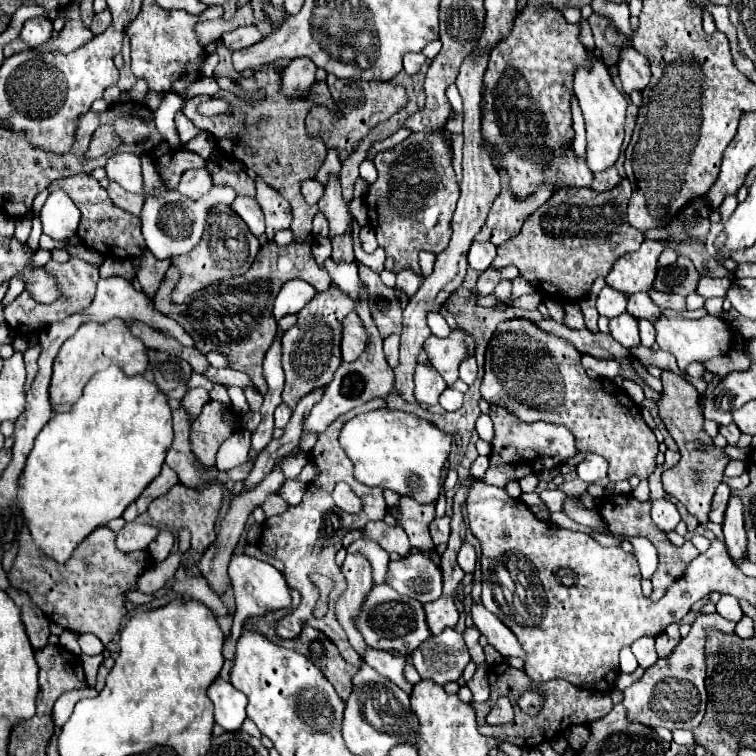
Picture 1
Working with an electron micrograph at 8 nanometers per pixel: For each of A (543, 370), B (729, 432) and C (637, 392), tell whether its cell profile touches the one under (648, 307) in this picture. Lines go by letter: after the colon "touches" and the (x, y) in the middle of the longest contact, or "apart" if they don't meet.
A: apart
B: apart
C: apart

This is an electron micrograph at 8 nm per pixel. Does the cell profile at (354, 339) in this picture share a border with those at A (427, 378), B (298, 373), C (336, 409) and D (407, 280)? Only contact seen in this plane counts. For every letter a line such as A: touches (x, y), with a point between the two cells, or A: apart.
A: apart
B: touches (341, 335)
C: touches (367, 337)
D: apart

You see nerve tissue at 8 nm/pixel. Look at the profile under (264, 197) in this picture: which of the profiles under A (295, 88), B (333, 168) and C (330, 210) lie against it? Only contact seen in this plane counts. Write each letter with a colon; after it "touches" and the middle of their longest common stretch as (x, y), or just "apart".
A: apart
B: apart
C: apart

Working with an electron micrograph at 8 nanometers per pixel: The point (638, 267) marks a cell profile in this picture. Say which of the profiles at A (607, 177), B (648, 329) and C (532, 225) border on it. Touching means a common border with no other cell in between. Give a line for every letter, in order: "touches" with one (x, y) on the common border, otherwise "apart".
A: apart
B: apart
C: touches (623, 255)

